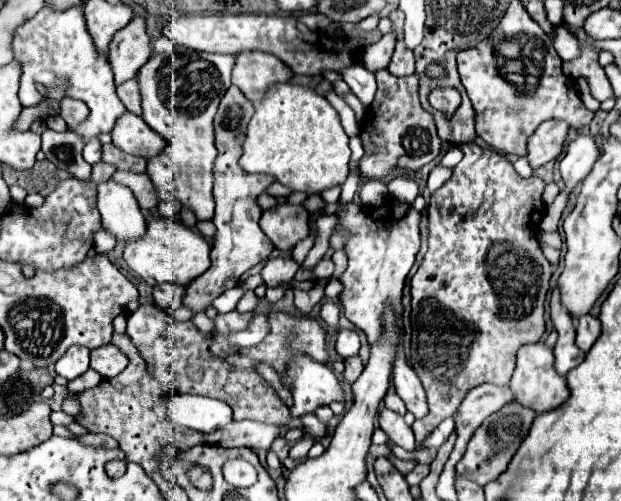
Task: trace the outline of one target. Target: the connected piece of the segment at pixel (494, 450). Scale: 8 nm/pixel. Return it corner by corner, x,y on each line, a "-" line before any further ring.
509,402
507,406
503,406
499,412
491,414
475,432
475,436
471,438
465,456
461,458
461,462
457,464
457,472
465,478
471,478
479,484
489,484
495,478
499,478
499,474
507,468
509,460
513,458
513,454
517,452
517,448
521,446
521,442
525,440
531,424
535,420
535,412
531,408
521,406
519,402

